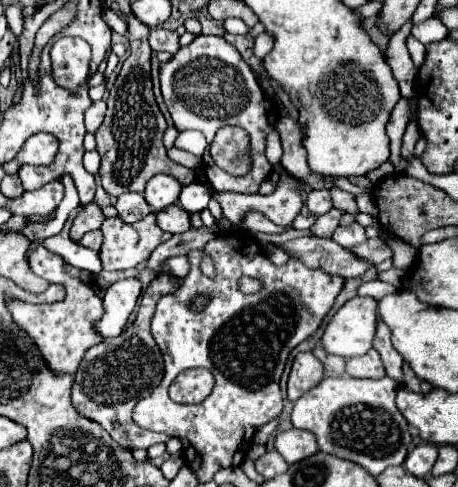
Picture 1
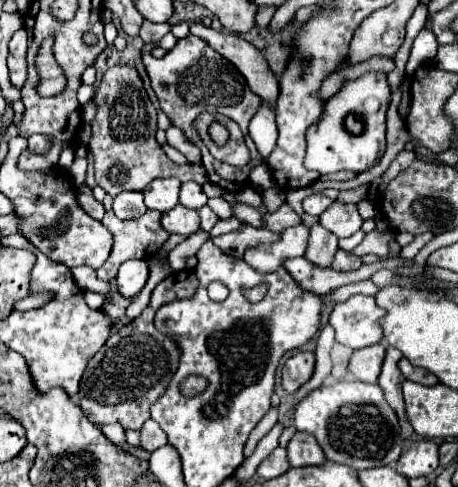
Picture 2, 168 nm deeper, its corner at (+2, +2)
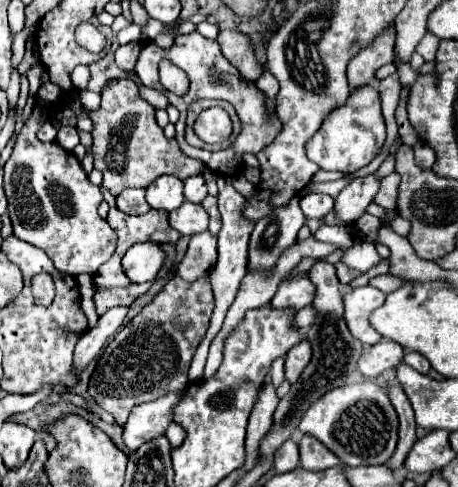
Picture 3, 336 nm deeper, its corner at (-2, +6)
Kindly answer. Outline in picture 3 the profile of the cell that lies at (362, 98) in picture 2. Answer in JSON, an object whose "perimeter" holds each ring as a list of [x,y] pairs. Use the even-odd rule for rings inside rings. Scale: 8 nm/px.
{"perimeter":[[[362,86],[362,90],[352,90],[348,102],[342,108],[336,108],[314,138],[308,142],[308,158],[316,162],[322,170],[338,172],[356,172],[362,166],[370,164],[372,158],[380,152],[386,140],[386,124],[380,110],[378,90],[372,86]]]}

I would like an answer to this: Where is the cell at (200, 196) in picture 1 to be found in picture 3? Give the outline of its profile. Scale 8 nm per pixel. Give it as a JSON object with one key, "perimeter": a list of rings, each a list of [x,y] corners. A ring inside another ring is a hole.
{"perimeter":[[[190,176],[190,178],[186,178],[184,180],[184,196],[186,196],[188,202],[200,204],[208,196],[204,178],[202,176]]]}

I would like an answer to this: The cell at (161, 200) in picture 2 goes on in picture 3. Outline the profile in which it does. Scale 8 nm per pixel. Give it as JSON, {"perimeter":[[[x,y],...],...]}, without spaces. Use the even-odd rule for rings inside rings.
{"perimeter":[[[160,176],[146,188],[146,202],[154,210],[172,212],[184,202],[182,180],[176,176]]]}

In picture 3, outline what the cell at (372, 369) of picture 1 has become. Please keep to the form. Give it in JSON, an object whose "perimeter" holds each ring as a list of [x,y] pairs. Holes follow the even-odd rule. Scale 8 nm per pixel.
{"perimeter":[[[380,340],[378,344],[368,346],[364,350],[364,356],[360,358],[358,368],[366,378],[376,378],[386,370],[396,368],[402,362],[402,356],[404,356],[402,346],[398,346],[392,340]]]}

